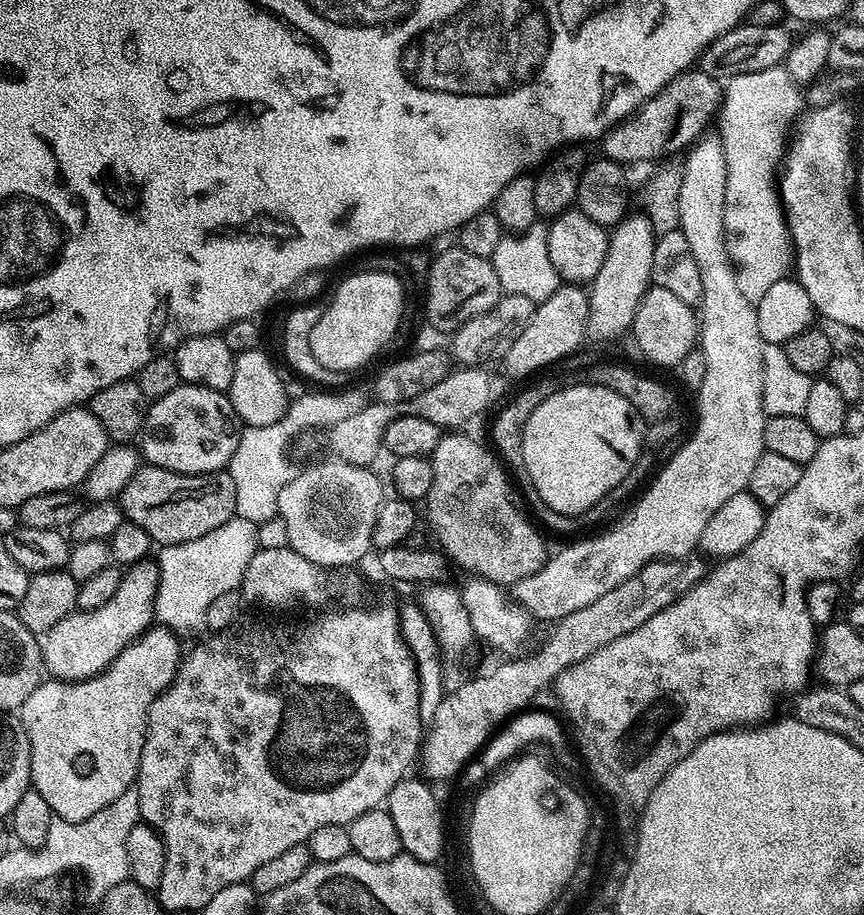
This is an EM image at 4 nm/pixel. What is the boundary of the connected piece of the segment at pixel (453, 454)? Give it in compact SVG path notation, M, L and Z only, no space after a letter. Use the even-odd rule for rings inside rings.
M466 432L443 433L430 457L433 481L424 506L447 559L452 558L475 577L515 586L541 569L548 549L512 502L506 488L507 473L501 461L489 452Z

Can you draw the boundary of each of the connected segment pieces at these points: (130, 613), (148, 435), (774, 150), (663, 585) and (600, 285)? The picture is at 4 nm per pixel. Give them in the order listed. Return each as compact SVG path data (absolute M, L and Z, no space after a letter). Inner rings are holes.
M149 558L139 560L137 564L131 565L124 572L121 585L118 586L117 593L114 598L110 598L110 602L106 602L106 606L98 606L98 610L90 610L89 612L81 612L79 610L67 616L62 622L58 622L58 626L54 626L48 631L42 640L42 664L45 669L48 668L53 677L58 680L74 681L88 680L92 676L109 668L114 662L114 658L118 658L118 654L122 654L124 648L130 647L139 636L141 636L154 620L154 602L158 594L158 578L160 577L160 565L155 559Z
M180 383L170 390L166 398L158 398L147 405L144 413L144 424L140 427L138 451L147 463L174 470L182 474L206 474L218 472L229 467L228 463L237 459L240 451L240 434L242 425L236 419L236 411L227 392L210 390L206 386Z
M783 66L779 68L770 68L768 70L758 70L754 74L738 74L737 76L731 77L731 79L727 81L726 95L723 97L722 107L718 112L718 124L720 120L718 135L722 142L722 146L724 147L724 153L726 154L726 170L728 171L726 174L726 206L724 207L724 235L726 237L728 258L732 261L736 269L736 281L742 290L742 294L746 294L749 302L754 305L760 301L760 296L762 294L766 294L766 290L770 290L770 286L774 286L774 282L785 279L794 268L792 235L788 233L788 221L784 215L784 205L780 202L780 194L778 191L778 157L783 153L786 146L786 132L784 136L784 128L788 127L789 129L797 117L801 115L801 112L801 89L790 78L790 74Z
M693 554L669 567L672 569L665 580L660 580L660 572L656 569L659 567L649 567L643 578L622 582L614 586L614 590L602 594L602 598L590 602L590 606L582 606L582 610L574 610L574 614L566 614L566 618L555 621L551 625L552 633L548 641L533 656L528 654L523 658L505 659L502 662L505 664L496 664L481 676L473 675L454 693L445 693L422 740L418 764L425 772L423 775L434 782L449 781L448 778L454 775L457 777L465 765L488 744L497 729L523 713L531 705L528 703L547 684L549 687L561 670L582 662L582 658L588 658L594 654L594 650L614 642L614 638L622 638L622 634L638 630L646 618L654 618L658 610L670 606L707 576L710 571L710 564L707 563L709 561L703 555Z
M629 214L611 229L602 270L590 281L588 293L588 332L600 340L612 340L631 329L644 293L652 284L650 266L654 263L657 231L647 216Z

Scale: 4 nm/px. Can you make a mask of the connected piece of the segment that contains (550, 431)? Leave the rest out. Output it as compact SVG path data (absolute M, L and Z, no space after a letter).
M581 384L561 387L559 392L550 394L530 414L524 432L520 436L520 449L526 470L530 474L531 491L537 492L539 503L550 510L567 516L580 516L590 506L601 503L613 491L619 489L623 480L633 474L632 467L642 449L642 424L636 411L614 390L606 390L597 384Z

